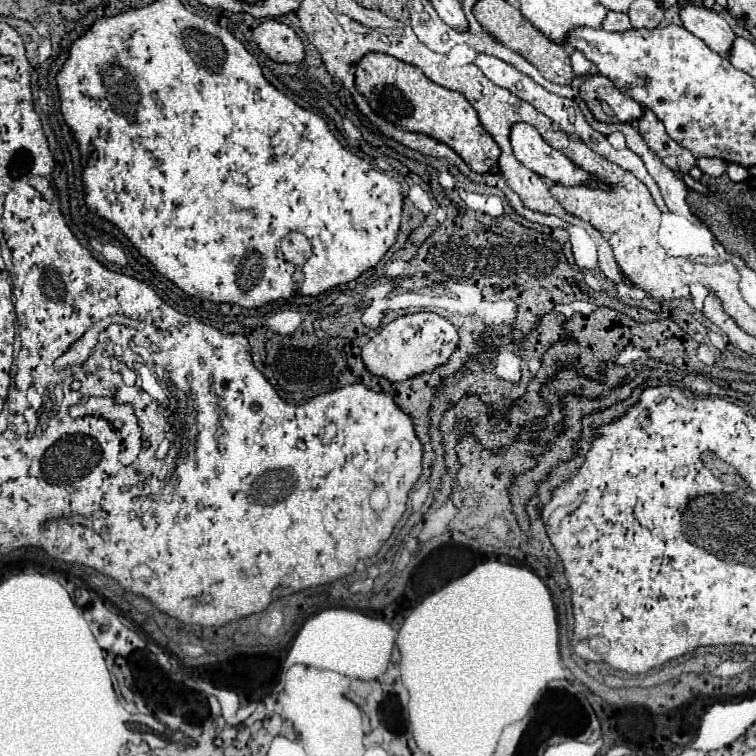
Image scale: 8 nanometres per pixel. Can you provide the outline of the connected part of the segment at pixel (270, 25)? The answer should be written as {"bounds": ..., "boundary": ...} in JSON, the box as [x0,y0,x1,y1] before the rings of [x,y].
{"bounds":[253,20,303,64],"boundary":[[[267,20],[259,24],[253,30],[253,40],[257,46],[273,60],[273,62],[287,62],[287,64],[299,64],[303,62],[303,42],[283,22]]]}

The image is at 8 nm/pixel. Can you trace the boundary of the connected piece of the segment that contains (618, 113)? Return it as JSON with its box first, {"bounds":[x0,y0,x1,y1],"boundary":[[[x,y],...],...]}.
{"bounds":[579,74,643,124],"boundary":[[[601,74],[587,76],[579,88],[579,96],[591,110],[593,118],[605,124],[629,124],[643,116],[643,108],[633,98],[621,94],[613,82]]]}

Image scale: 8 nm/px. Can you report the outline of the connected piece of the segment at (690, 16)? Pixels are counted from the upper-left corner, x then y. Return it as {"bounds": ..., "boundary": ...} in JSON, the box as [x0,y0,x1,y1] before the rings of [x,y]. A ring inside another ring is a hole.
{"bounds":[679,4,735,58],"boundary":[[[693,4],[683,6],[679,14],[683,20],[683,26],[691,34],[701,38],[721,58],[729,58],[735,32],[731,30],[723,14],[717,14],[715,10],[707,10],[703,6],[693,6]]]}

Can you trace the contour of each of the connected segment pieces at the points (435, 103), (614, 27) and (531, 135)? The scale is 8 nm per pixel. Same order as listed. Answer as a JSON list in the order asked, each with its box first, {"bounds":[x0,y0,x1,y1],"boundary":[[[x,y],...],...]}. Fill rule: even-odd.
[{"bounds":[355,52,501,174],"boundary":[[[371,52],[365,54],[357,64],[355,86],[367,98],[375,114],[385,118],[399,130],[419,132],[441,144],[447,144],[465,160],[465,164],[473,172],[485,174],[497,166],[501,150],[495,140],[483,130],[473,106],[463,98],[463,94],[447,90],[425,78],[417,66],[405,64],[389,54]]]},{"bounds":[603,12,631,32],"boundary":[[[609,12],[607,18],[603,20],[603,30],[607,30],[607,32],[625,32],[625,30],[631,30],[629,16],[623,14],[623,12]]]},{"bounds":[509,122,599,186],"boundary":[[[515,122],[511,126],[509,140],[515,158],[535,174],[545,176],[551,182],[559,182],[563,186],[577,186],[579,182],[599,186],[599,182],[595,182],[589,174],[583,174],[583,170],[579,170],[567,156],[551,148],[531,124]]]}]

